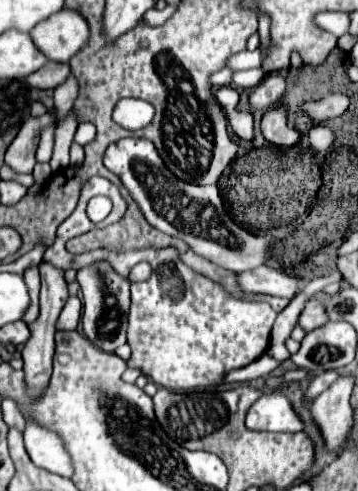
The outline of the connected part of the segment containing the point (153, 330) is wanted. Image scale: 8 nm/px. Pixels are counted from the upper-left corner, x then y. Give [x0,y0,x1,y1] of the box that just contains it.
[45,177,277,391]

